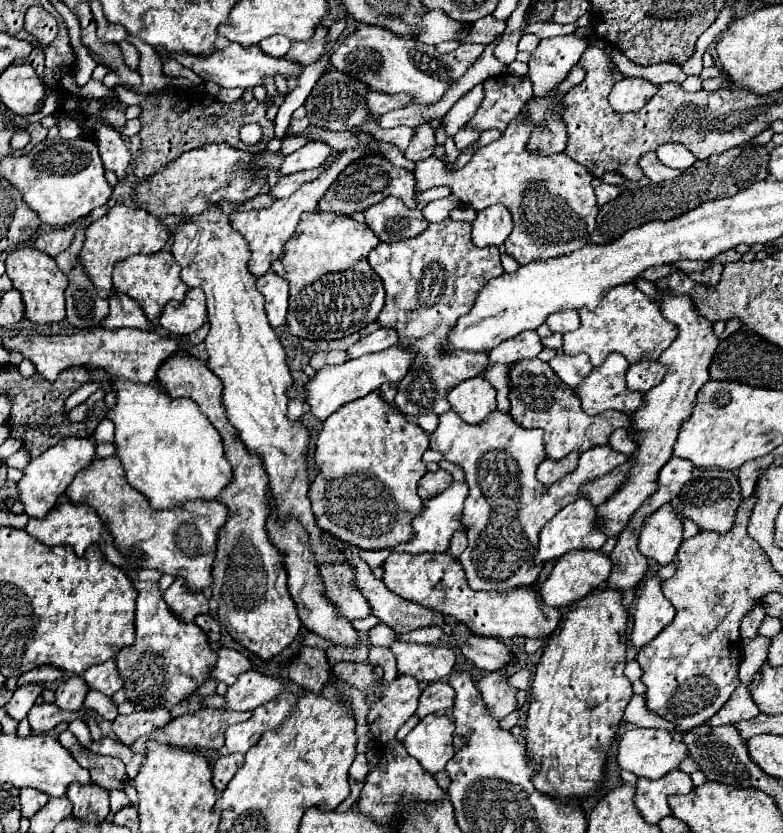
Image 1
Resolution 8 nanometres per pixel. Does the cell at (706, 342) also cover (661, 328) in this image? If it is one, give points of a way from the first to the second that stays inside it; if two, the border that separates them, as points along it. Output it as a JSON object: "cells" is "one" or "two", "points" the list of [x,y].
{"cells":"two","points":[[658,360],[661,353],[675,341],[678,335],[677,326],[671,323],[671,320],[663,317],[659,304]]}

